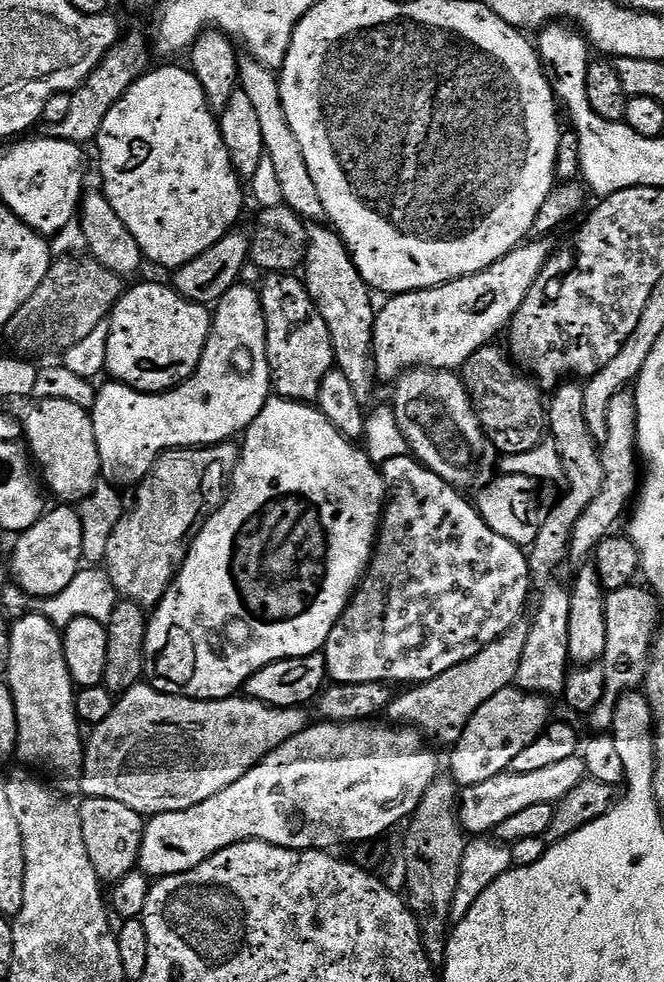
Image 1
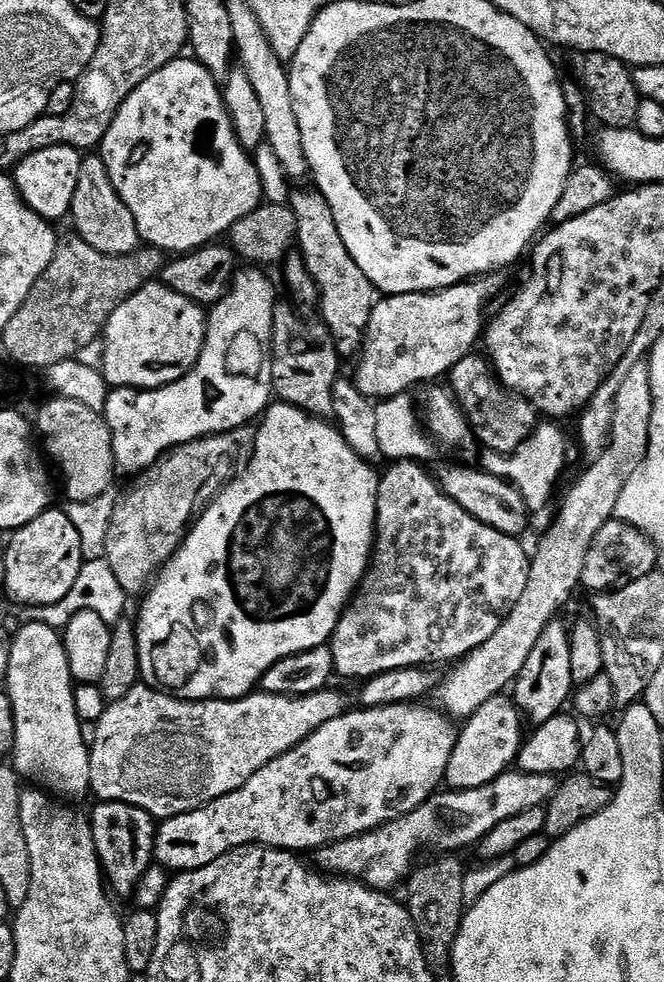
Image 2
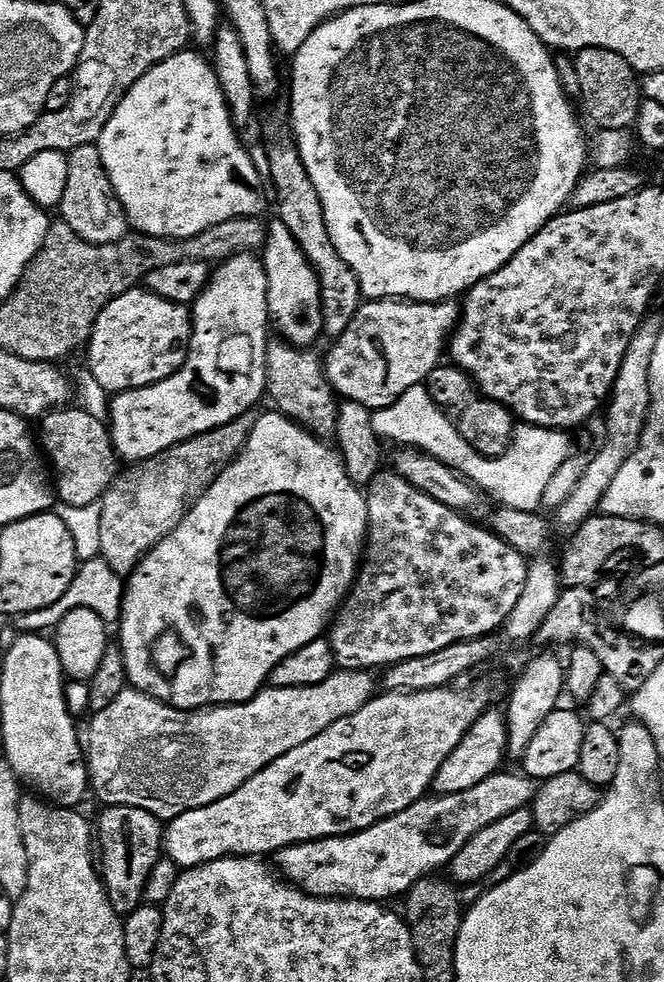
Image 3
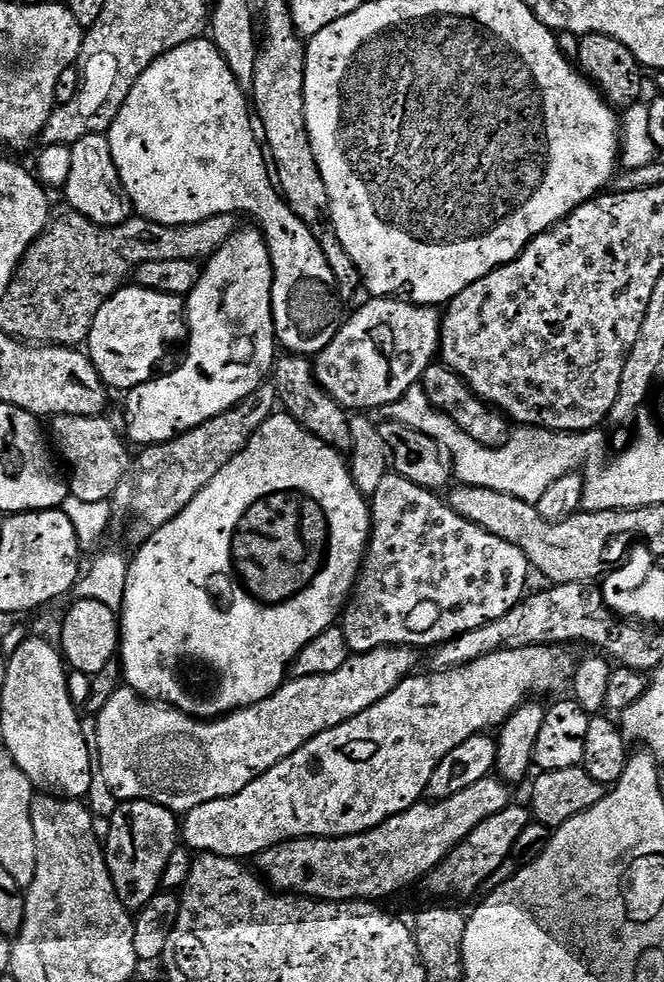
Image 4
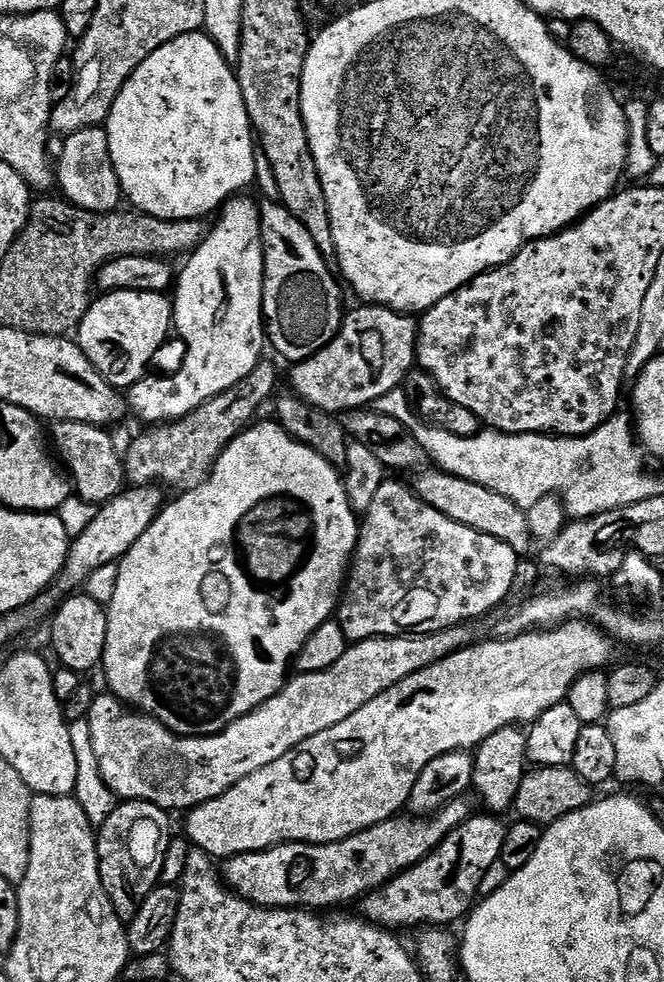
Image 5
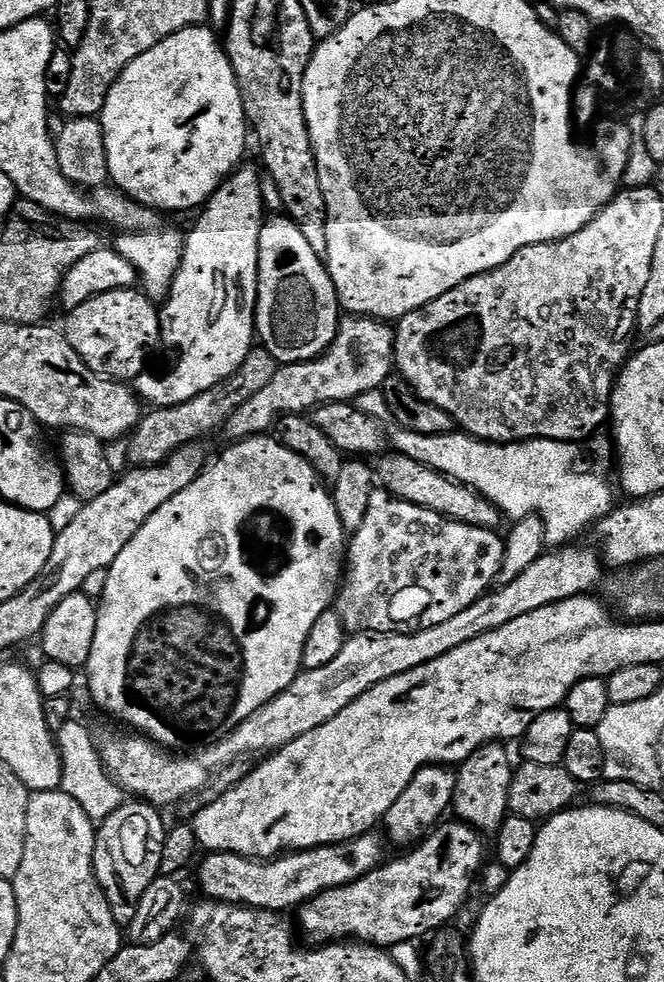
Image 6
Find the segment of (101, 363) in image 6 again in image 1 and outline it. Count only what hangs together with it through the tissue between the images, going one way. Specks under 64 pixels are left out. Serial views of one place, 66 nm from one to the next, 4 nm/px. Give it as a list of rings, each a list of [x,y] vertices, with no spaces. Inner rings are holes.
[[[136,284],[127,289],[120,301],[112,307],[109,321],[109,342],[106,346],[106,372],[113,381],[137,388],[139,392],[158,393],[167,384],[180,377],[190,378],[202,362],[204,347],[212,329],[212,312],[205,305],[195,304],[177,294],[176,289],[164,284]]]

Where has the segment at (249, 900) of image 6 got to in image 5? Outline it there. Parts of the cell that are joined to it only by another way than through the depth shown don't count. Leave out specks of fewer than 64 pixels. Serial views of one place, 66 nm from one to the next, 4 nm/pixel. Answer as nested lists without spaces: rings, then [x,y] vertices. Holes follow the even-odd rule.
[[[457,798],[445,804],[438,812],[423,818],[412,818],[416,820],[383,820],[373,828],[338,842],[289,842],[275,844],[273,848],[261,852],[229,856],[225,863],[228,865],[222,868],[222,872],[237,896],[243,896],[245,900],[251,900],[263,908],[321,910],[331,904],[346,904],[384,887],[394,877],[401,876],[406,869],[413,868],[430,855],[455,827],[467,822],[470,811],[466,801]]]

